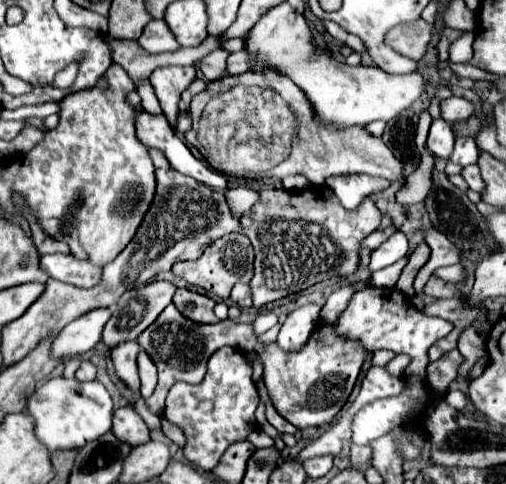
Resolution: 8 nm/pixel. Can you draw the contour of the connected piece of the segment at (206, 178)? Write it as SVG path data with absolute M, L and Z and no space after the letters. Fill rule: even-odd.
M141 111L135 119L135 129L139 143L147 149L161 151L175 171L189 175L199 183L213 187L215 191L227 189L227 179L189 151L189 147L171 129L165 115L151 115L147 111Z

